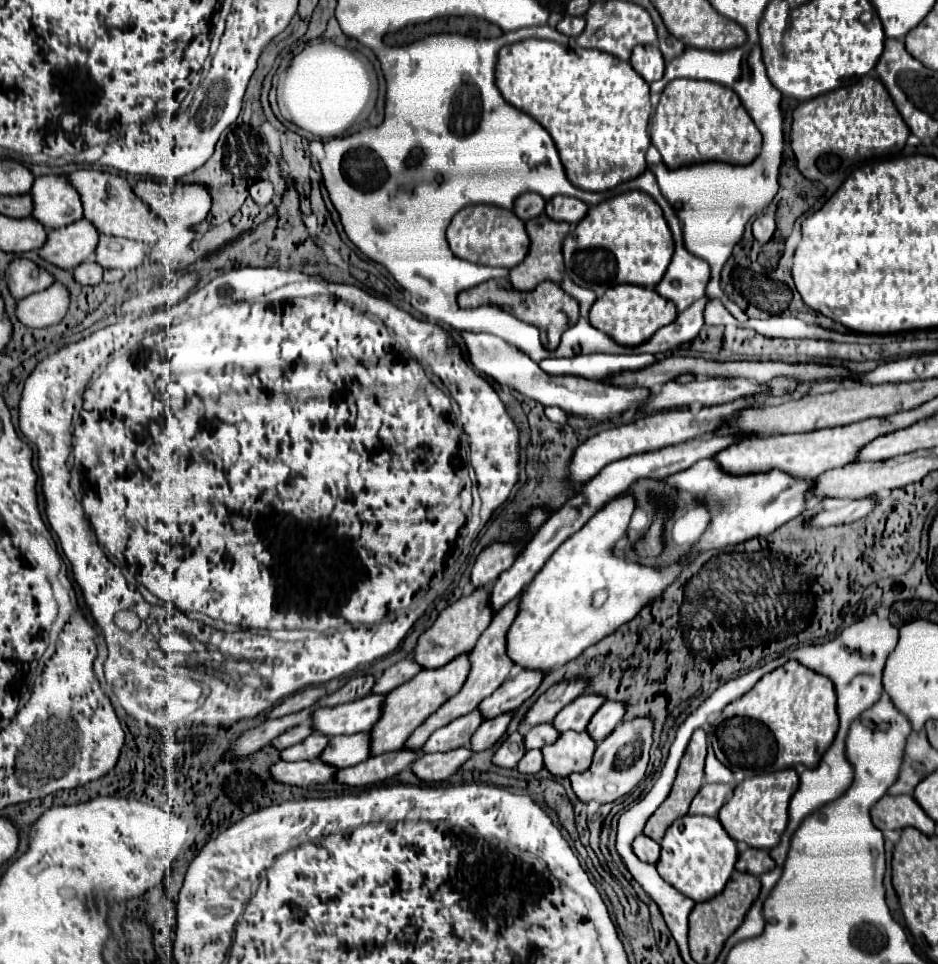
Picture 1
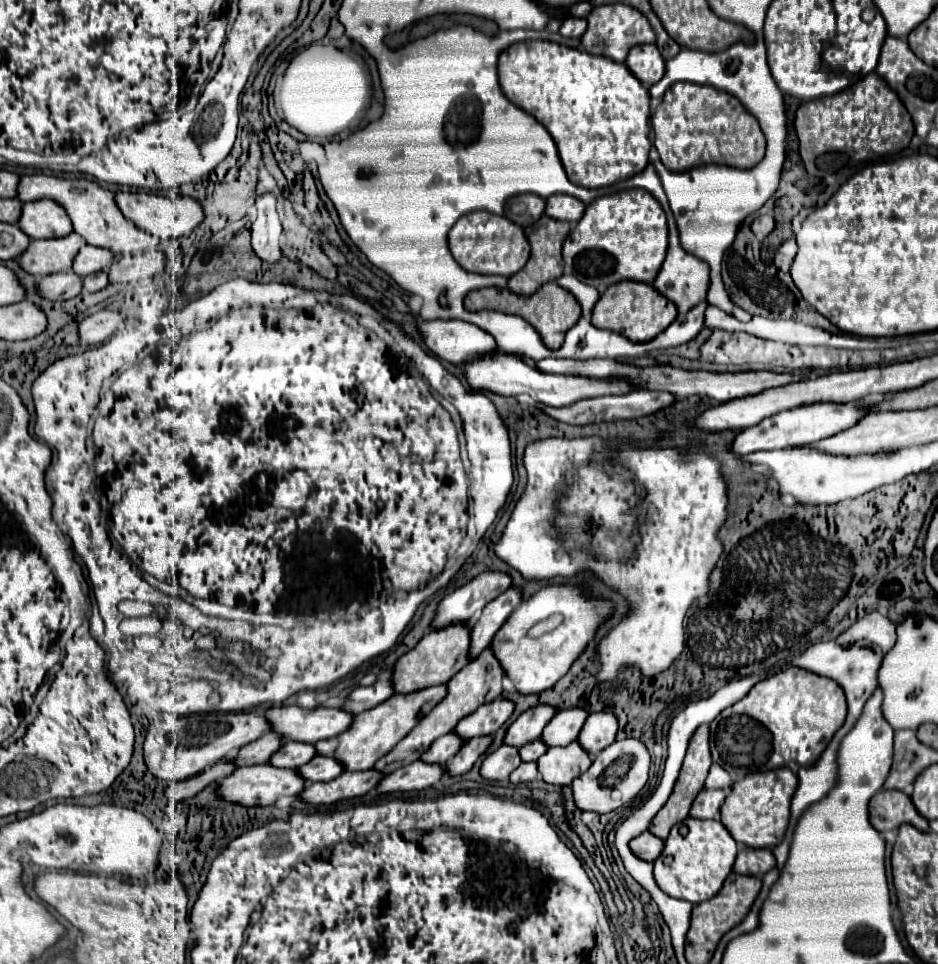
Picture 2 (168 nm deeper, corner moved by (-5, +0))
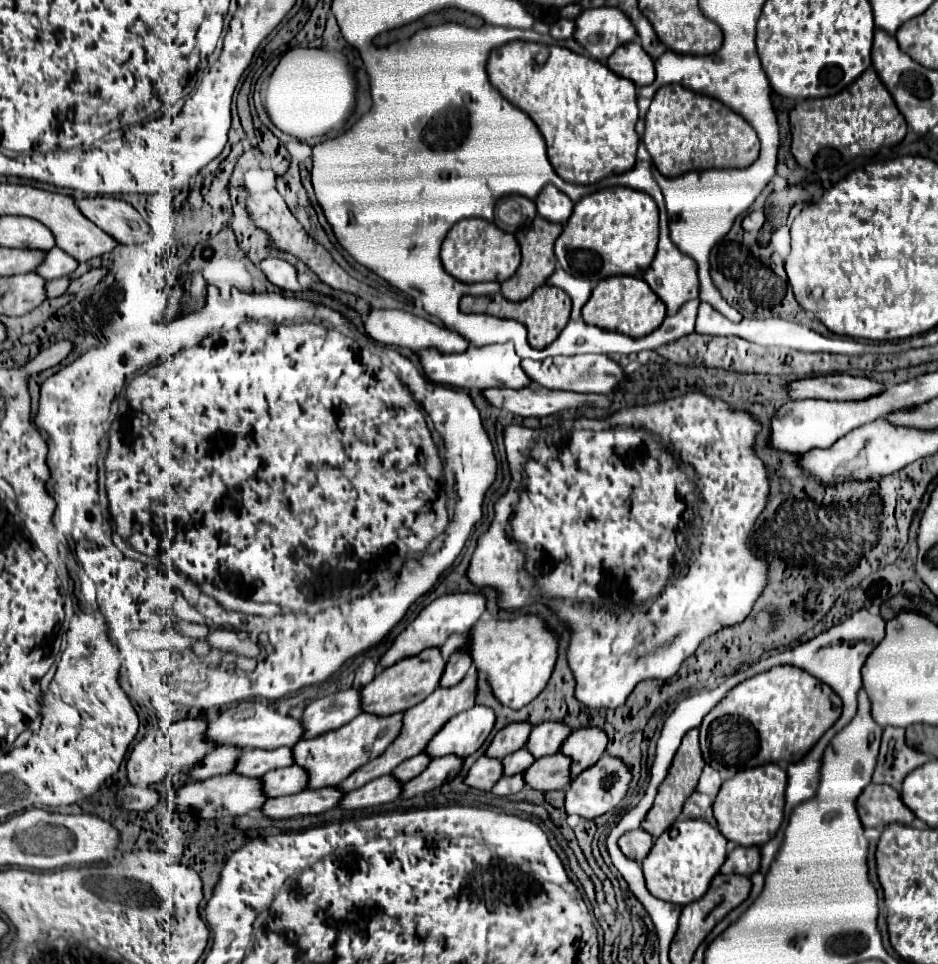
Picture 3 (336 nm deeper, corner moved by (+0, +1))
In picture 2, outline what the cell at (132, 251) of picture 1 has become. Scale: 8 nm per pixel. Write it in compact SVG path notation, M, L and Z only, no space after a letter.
M86 245L80 249L78 257L74 259L72 271L78 275L90 275L96 271L106 271L110 269L110 263L116 259L114 251L96 247L96 245Z

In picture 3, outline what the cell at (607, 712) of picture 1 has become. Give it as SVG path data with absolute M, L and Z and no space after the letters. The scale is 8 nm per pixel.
M589 726L573 730L561 744L561 754L571 758L569 768L571 780L589 766L593 766L605 752L605 746L607 746L607 734L601 728Z

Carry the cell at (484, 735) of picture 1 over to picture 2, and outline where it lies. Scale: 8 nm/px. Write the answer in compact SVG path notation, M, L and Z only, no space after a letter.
M484 735L484 737L474 737L474 739L466 741L464 747L456 753L456 757L446 763L448 773L450 773L450 775L462 775L462 773L470 771L472 765L480 759L480 755L486 753L486 749L490 747L492 739L494 739L494 737Z

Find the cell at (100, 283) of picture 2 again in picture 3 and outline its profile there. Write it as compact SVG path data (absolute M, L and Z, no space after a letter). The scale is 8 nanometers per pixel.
M71 278L49 280L49 282L45 284L45 296L49 296L49 298L57 298L57 296L61 296L61 294L69 288L69 284L71 284Z

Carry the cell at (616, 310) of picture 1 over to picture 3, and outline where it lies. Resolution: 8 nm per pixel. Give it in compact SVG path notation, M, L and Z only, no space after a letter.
M609 276L601 280L595 288L587 304L583 306L585 324L627 334L631 338L641 338L651 334L661 326L665 318L665 304L653 294L653 290L645 284L645 280L635 276Z

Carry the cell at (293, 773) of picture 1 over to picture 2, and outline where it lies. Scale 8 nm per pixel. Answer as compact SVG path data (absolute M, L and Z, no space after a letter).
M270 763L266 765L252 765L252 767L238 767L230 777L218 783L218 793L232 803L240 805L274 805L278 797L284 795L300 795L306 787L306 779L296 769L282 769Z

